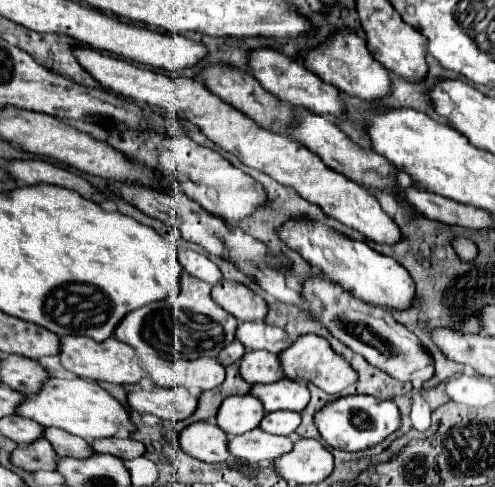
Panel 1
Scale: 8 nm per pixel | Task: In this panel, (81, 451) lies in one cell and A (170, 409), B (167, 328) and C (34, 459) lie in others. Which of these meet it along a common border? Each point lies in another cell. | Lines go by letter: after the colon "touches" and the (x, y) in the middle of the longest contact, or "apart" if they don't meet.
A: apart
B: apart
C: touches (51, 445)

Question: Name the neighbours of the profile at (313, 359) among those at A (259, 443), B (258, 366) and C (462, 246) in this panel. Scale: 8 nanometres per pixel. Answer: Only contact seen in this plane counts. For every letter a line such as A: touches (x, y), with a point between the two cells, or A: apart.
A: apart
B: touches (280, 365)
C: apart

